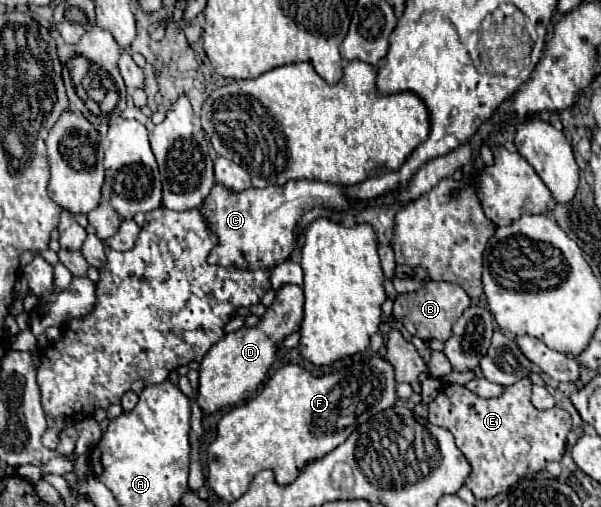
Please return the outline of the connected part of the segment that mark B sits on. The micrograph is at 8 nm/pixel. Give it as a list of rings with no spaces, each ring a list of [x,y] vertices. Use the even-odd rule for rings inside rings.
[[[429,281],[425,283],[421,289],[413,291],[413,293],[401,293],[395,299],[395,309],[393,309],[393,317],[399,319],[403,323],[403,327],[423,339],[437,339],[437,341],[447,341],[449,333],[451,333],[451,325],[461,317],[461,313],[471,305],[471,299],[467,297],[467,293],[453,283],[435,283]],[[407,301],[407,303],[405,303]]]

